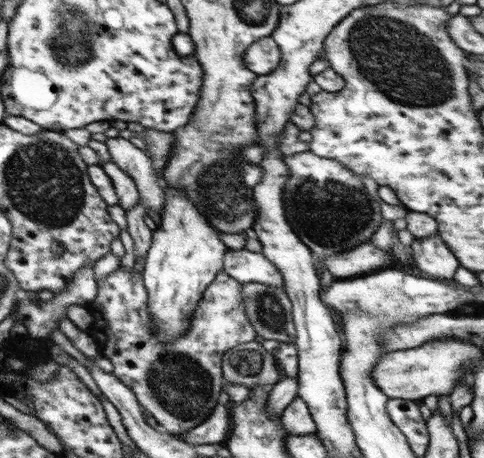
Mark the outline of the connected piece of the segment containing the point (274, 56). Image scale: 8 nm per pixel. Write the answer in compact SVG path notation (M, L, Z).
M270 35L248 46L244 54L246 67L257 76L268 76L280 63L281 51Z

